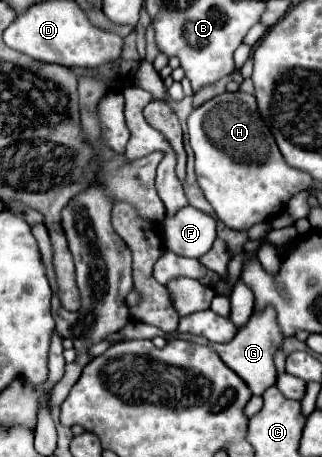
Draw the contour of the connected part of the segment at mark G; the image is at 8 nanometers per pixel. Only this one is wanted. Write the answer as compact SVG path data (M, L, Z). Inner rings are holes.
M266 306L264 310L260 312L254 312L250 316L250 320L238 330L238 334L226 342L226 344L212 344L212 342L206 342L202 336L192 336L192 334L180 334L180 332L174 332L174 338L180 338L180 340L194 340L196 344L208 344L212 346L218 356L224 360L224 364L234 370L242 380L244 384L248 386L248 390L254 394L254 396L262 396L262 392L266 388L270 388L272 384L276 384L276 366L274 366L274 352L280 350L282 342L284 342L284 334L280 330L280 324L276 320L276 310L272 306Z

